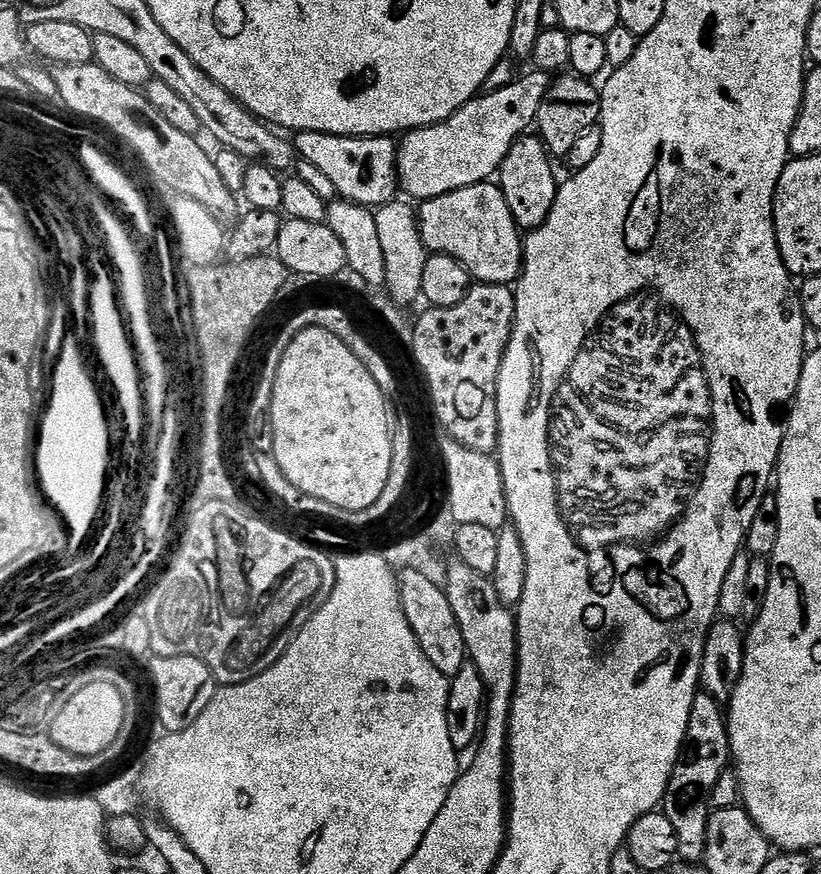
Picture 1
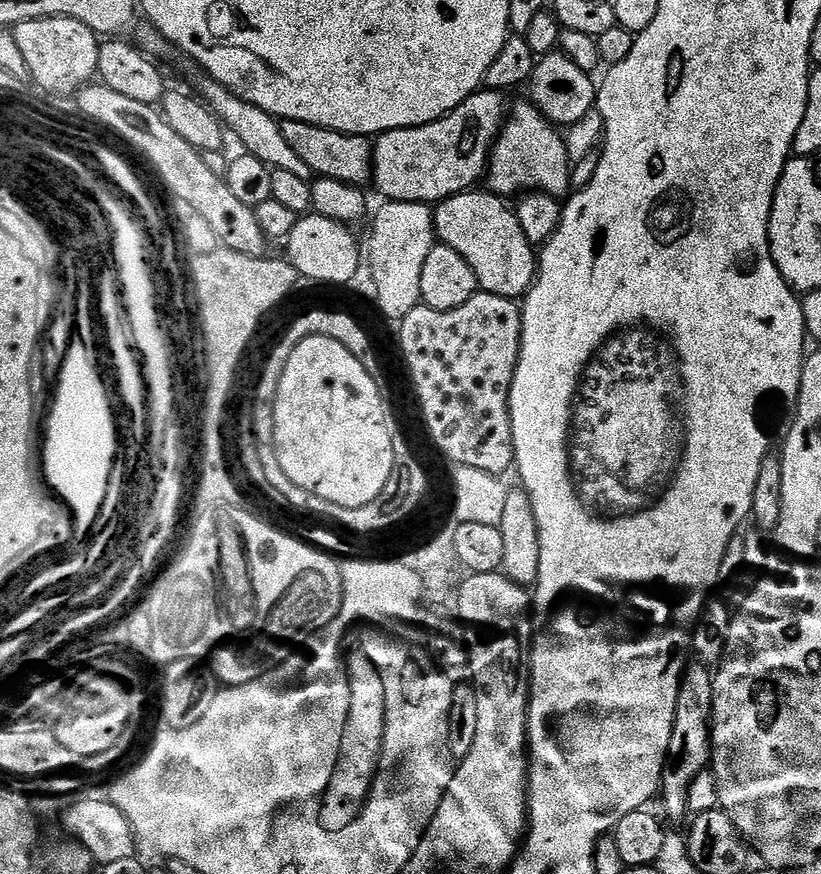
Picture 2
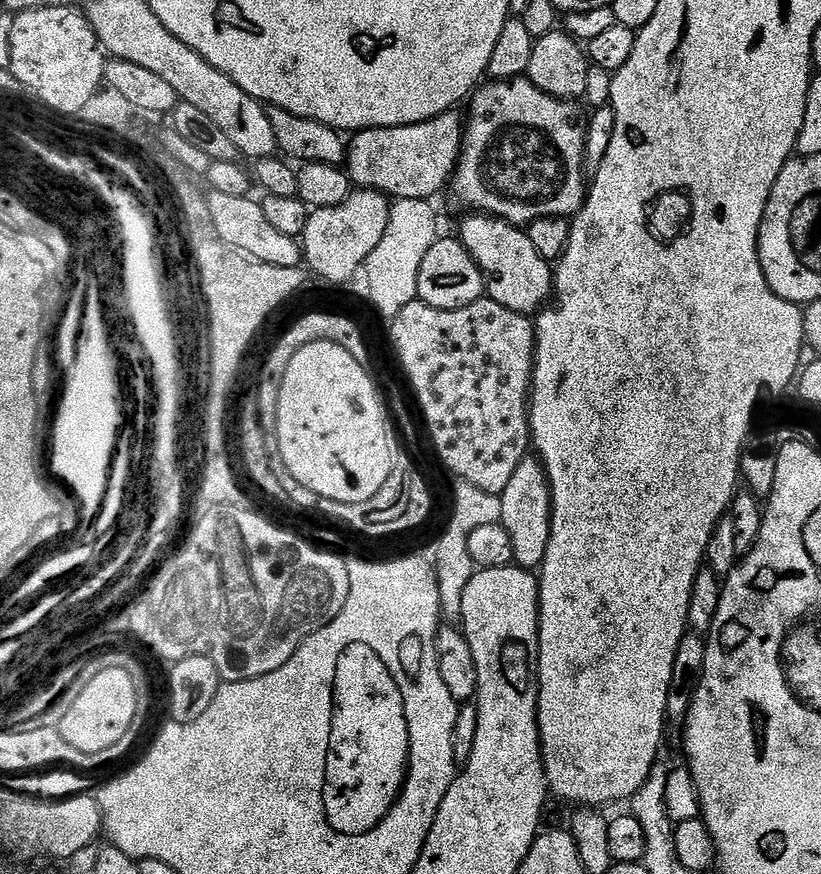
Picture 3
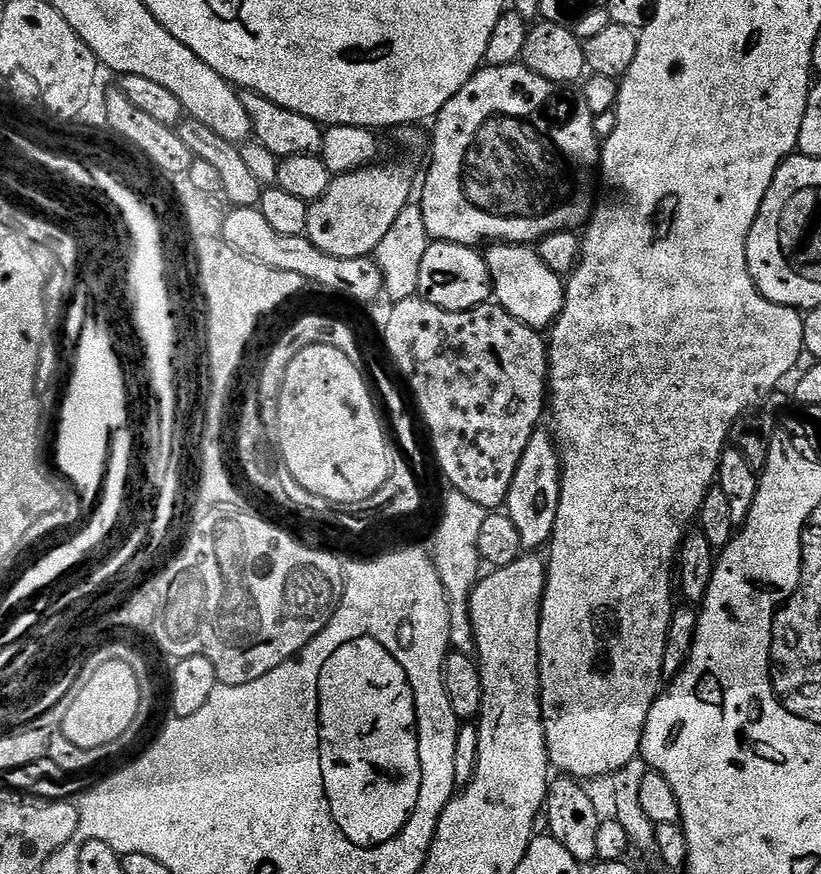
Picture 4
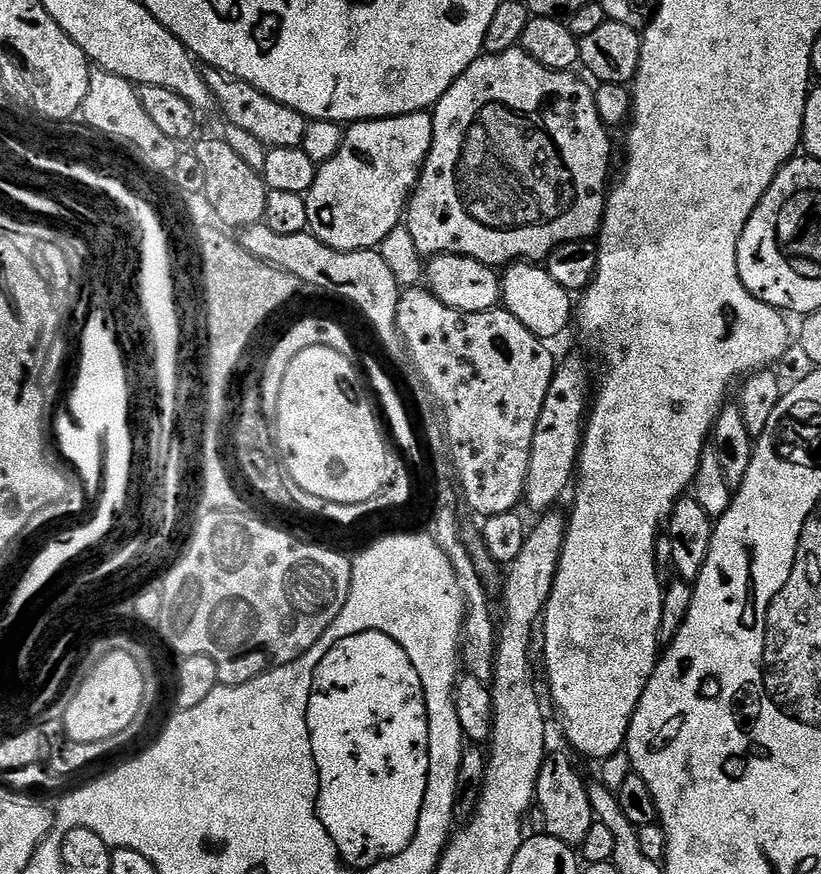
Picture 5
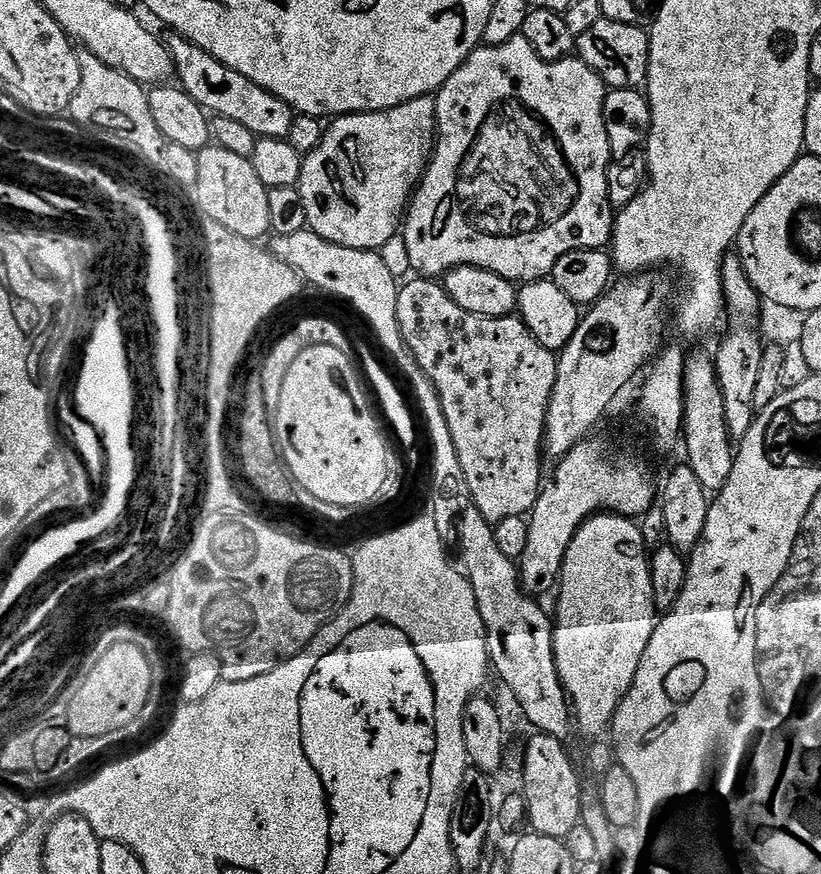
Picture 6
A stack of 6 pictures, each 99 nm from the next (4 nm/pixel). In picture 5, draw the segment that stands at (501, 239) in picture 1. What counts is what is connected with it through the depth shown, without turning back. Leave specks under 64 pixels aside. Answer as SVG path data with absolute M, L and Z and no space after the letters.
M517 262L502 276L502 304L526 330L530 330L539 340L552 342L567 330L574 320L574 296L567 292L554 278L550 278L547 267L536 262Z

